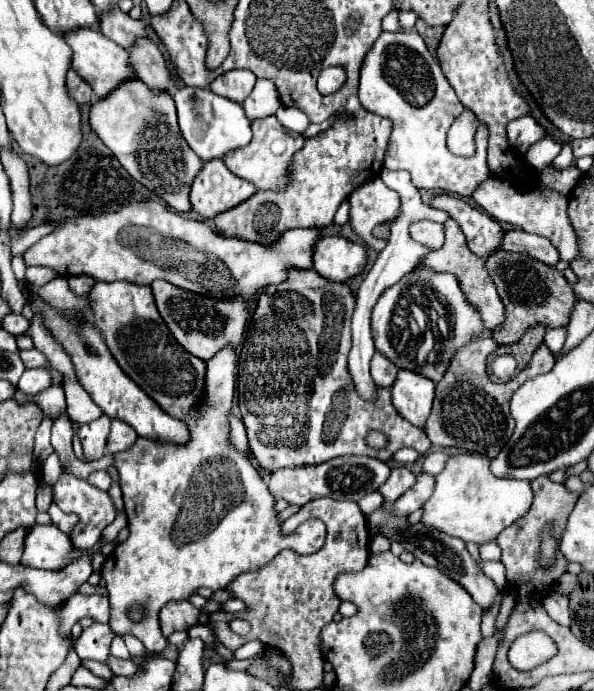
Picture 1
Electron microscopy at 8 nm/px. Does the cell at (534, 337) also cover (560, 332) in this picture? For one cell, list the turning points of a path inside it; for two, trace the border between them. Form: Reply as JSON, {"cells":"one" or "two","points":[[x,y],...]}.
{"cells":"two","points":[[544,343],[544,336],[546,335],[548,328]]}

